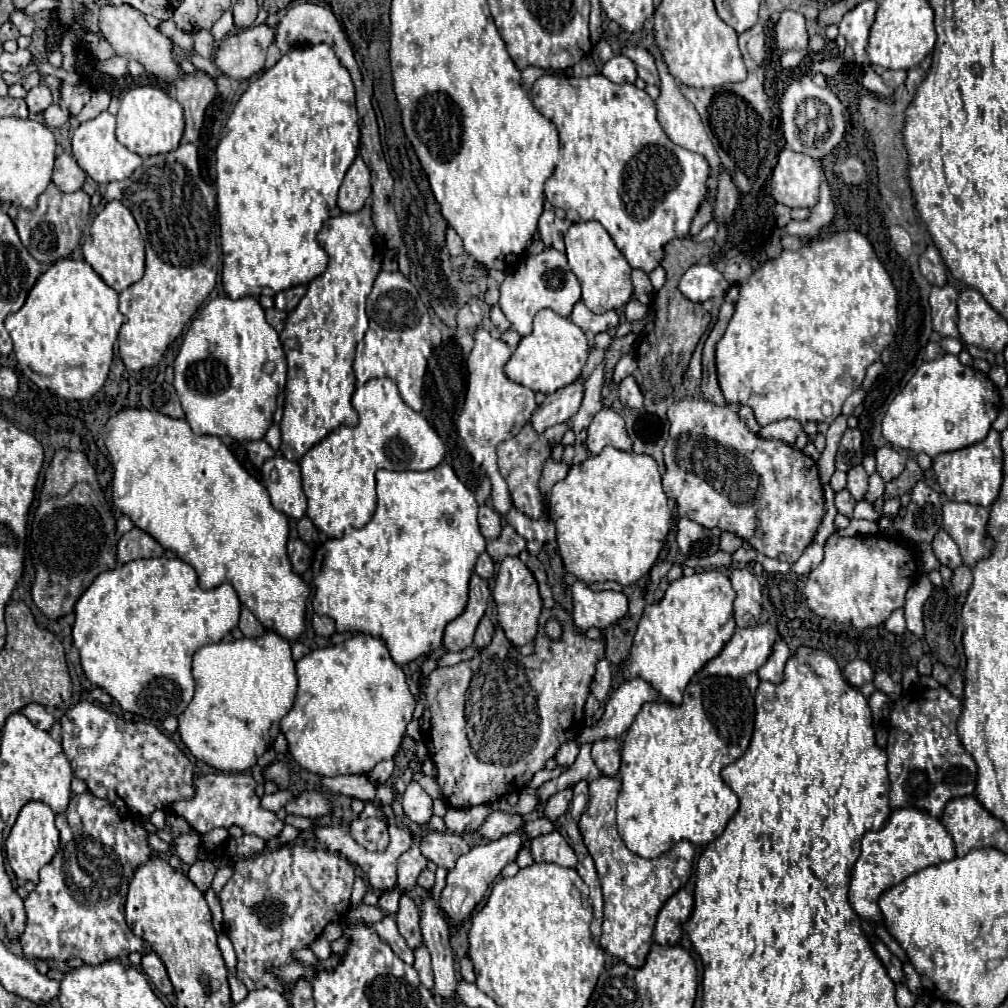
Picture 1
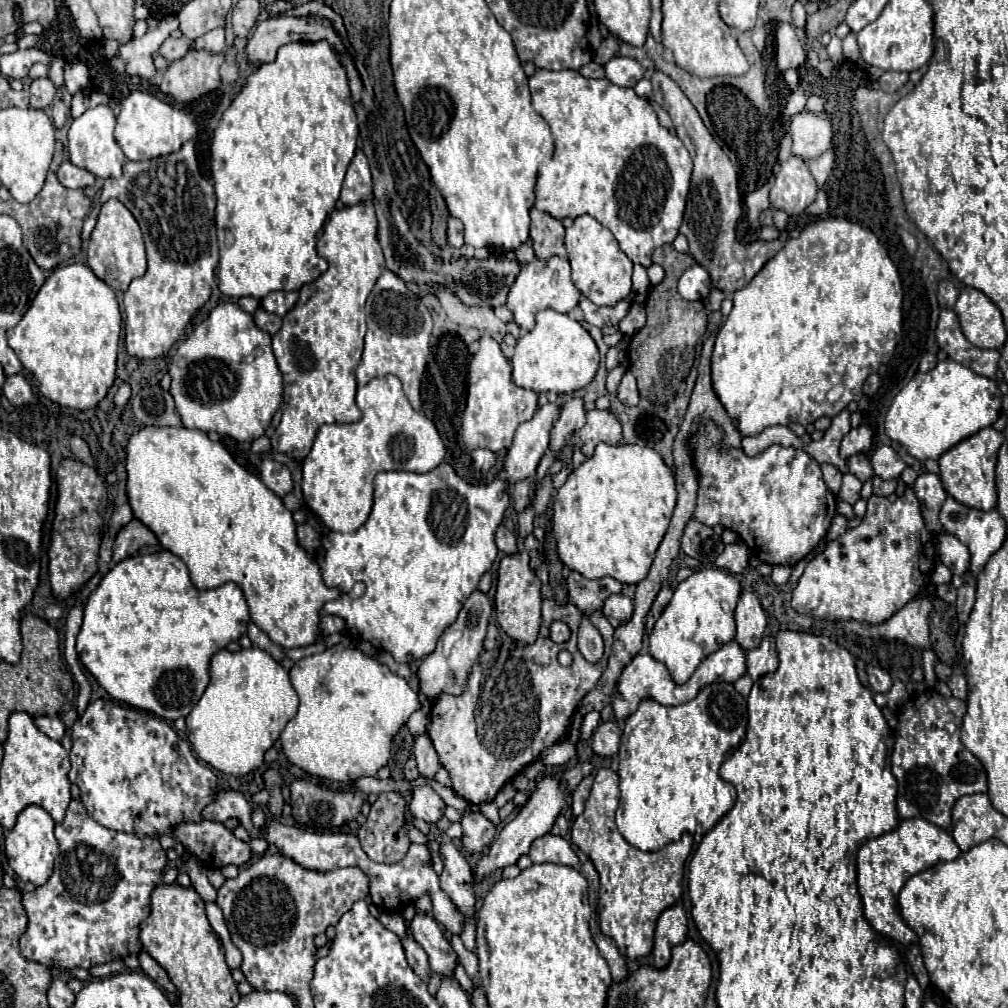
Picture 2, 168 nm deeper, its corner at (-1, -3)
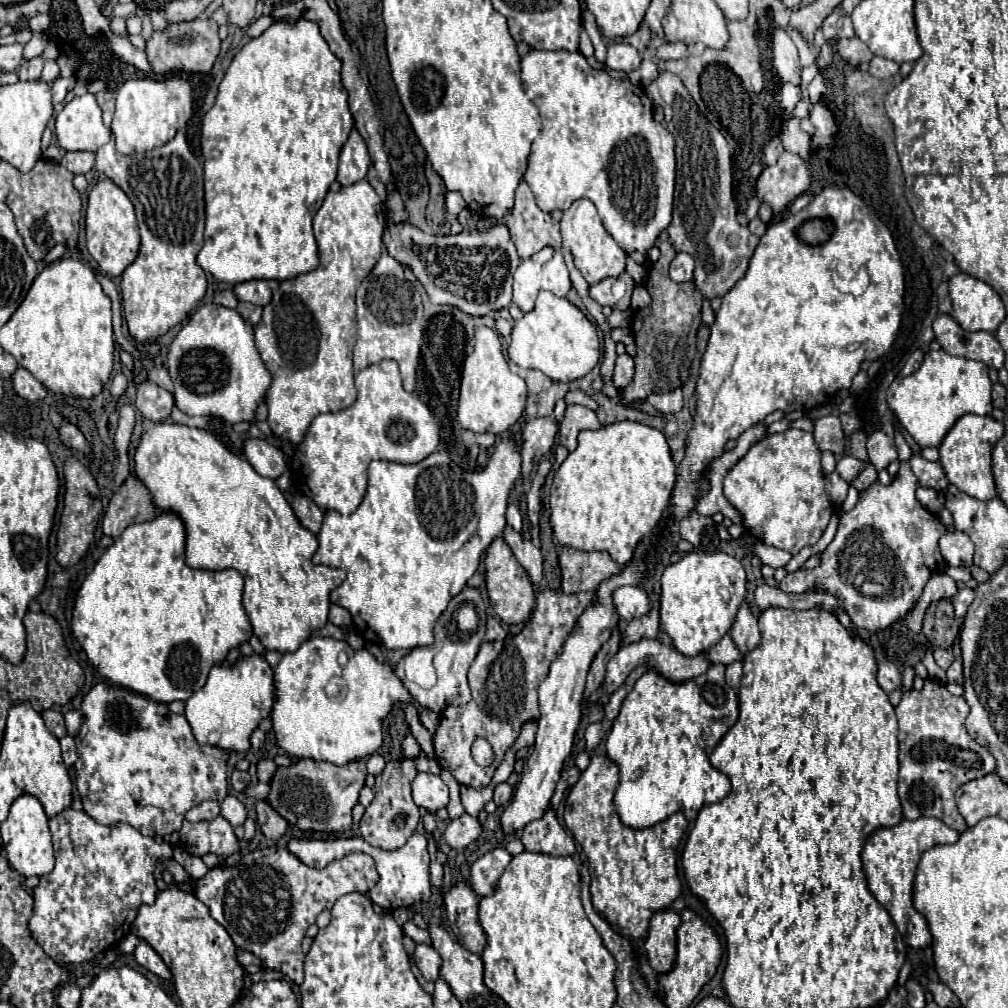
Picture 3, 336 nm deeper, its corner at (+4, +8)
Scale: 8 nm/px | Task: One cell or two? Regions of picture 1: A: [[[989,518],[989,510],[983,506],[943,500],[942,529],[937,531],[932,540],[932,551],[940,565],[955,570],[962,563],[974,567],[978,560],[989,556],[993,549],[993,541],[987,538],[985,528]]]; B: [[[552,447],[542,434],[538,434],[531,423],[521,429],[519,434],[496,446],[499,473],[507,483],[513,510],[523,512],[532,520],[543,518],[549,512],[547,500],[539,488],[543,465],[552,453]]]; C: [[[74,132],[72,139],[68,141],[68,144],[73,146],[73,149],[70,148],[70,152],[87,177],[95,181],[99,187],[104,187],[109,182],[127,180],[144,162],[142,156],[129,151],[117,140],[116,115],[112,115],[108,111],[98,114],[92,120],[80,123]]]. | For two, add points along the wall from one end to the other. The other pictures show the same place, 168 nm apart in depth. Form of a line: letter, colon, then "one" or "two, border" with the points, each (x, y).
A: two, border (942, 528), (956, 543), (962, 562)
B: one
C: one

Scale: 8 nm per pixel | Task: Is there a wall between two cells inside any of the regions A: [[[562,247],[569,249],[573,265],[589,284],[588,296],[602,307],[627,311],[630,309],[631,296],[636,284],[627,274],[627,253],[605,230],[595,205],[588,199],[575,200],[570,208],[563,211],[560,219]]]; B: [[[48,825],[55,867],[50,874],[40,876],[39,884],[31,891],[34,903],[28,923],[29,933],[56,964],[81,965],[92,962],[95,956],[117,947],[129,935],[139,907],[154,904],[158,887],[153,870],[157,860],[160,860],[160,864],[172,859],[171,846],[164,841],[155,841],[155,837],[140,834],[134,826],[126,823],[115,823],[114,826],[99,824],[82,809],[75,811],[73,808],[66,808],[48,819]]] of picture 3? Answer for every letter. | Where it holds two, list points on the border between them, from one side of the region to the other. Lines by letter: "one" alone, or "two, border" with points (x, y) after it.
A: two, border (625, 271), (615, 277), (605, 277), (589, 286)
B: one

